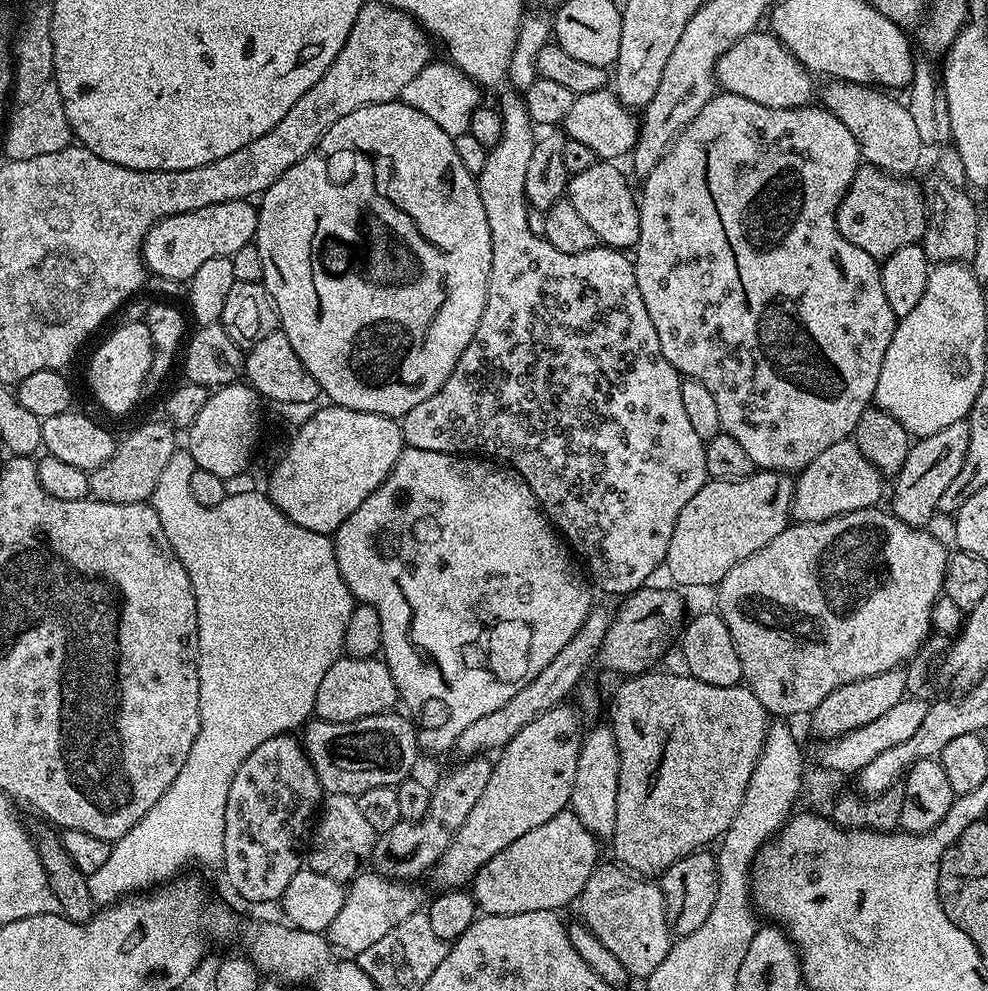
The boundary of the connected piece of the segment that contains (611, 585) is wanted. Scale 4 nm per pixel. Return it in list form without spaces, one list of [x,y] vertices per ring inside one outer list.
[[[504,92],[498,101],[500,117],[504,120],[504,133],[499,144],[491,149],[486,158],[486,166],[482,166],[478,183],[482,194],[482,206],[486,210],[486,222],[490,222],[490,242],[492,243],[492,261],[490,262],[490,282],[486,290],[486,310],[482,310],[482,322],[478,322],[478,330],[474,330],[474,338],[470,338],[470,346],[462,350],[462,358],[454,366],[450,378],[446,378],[438,394],[430,394],[426,402],[414,406],[399,421],[400,433],[404,435],[405,445],[418,450],[434,450],[453,454],[475,454],[480,458],[495,458],[512,468],[530,486],[536,495],[553,528],[560,533],[569,549],[582,561],[591,583],[597,589],[609,592],[615,598],[623,598],[629,592],[637,592],[645,587],[656,571],[661,571],[666,550],[670,546],[670,534],[674,534],[674,522],[678,522],[678,514],[682,514],[682,506],[702,490],[710,477],[706,470],[706,441],[698,438],[698,433],[690,426],[686,410],[682,406],[681,375],[666,362],[666,354],[662,354],[662,346],[658,346],[658,333],[654,330],[654,322],[650,322],[650,314],[646,314],[646,302],[642,302],[642,294],[638,290],[636,266],[628,260],[623,251],[607,246],[597,246],[590,250],[582,250],[582,254],[562,254],[562,250],[554,250],[550,242],[543,236],[536,236],[530,230],[527,221],[528,200],[524,197],[526,190],[526,169],[530,162],[530,154],[534,151],[537,137],[532,136],[534,125],[524,105],[521,93]]]

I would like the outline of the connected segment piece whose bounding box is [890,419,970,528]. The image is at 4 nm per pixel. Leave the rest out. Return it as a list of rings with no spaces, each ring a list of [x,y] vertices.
[[[967,419],[945,426],[942,430],[938,430],[938,434],[919,437],[906,454],[906,462],[902,462],[902,470],[894,478],[893,484],[896,485],[893,488],[891,485],[892,505],[890,505],[890,511],[892,515],[897,516],[899,520],[906,522],[912,528],[924,528],[927,525],[927,520],[932,515],[937,515],[942,494],[946,494],[946,489],[950,487],[950,482],[954,482],[958,470],[962,470],[962,462],[966,462],[966,450],[970,450],[970,426]]]

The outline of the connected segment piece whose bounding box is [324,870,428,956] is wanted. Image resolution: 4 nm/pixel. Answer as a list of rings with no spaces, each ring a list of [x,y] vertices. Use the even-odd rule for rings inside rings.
[[[372,870],[361,871],[349,883],[342,909],[324,933],[328,943],[352,956],[362,953],[408,916],[421,911],[428,894],[420,884],[385,878]]]

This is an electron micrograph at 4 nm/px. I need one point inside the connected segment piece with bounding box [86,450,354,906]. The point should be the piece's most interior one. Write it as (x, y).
(273, 609)

